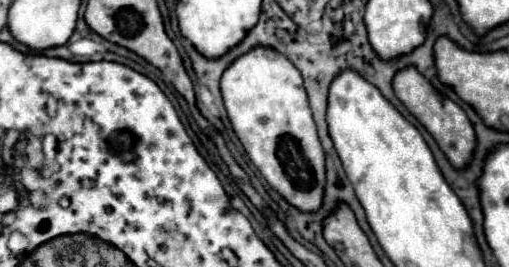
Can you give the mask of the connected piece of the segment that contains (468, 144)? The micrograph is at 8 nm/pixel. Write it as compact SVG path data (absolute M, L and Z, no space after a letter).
M409 65L405 69L399 69L393 77L393 89L395 95L401 99L401 103L411 111L411 115L417 117L417 121L433 135L433 139L441 145L441 151L447 155L453 167L463 169L465 163L469 161L469 155L473 153L475 147L475 131L471 121L467 119L465 111L453 103L451 99L443 97L419 71L417 67Z

